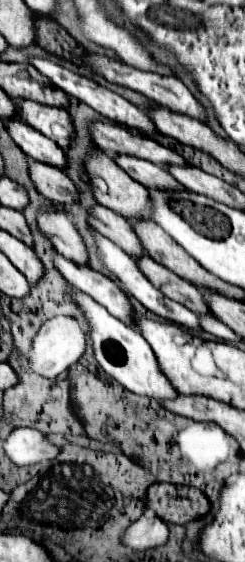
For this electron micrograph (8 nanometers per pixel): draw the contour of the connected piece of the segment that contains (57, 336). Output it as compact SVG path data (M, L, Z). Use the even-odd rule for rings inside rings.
M53 317L53 319L45 321L31 343L31 355L27 357L29 369L45 379L57 379L61 373L65 373L69 369L69 365L73 365L83 355L87 337L89 337L89 331L85 327L85 321L81 321L81 319Z

